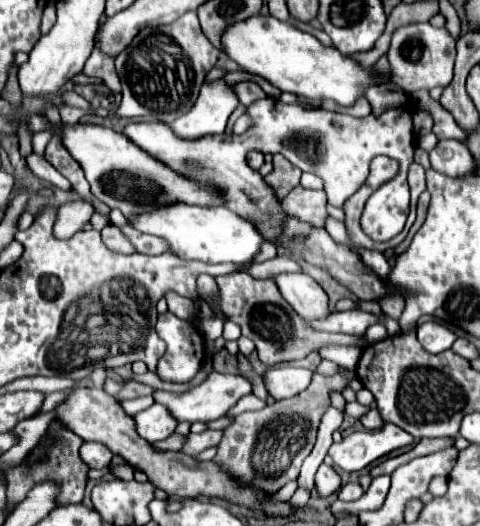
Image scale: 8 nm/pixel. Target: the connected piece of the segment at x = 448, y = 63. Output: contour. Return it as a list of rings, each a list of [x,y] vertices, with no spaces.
[[[408,23],[398,27],[392,33],[388,61],[392,67],[392,83],[400,85],[404,91],[414,93],[418,89],[432,89],[432,87],[448,87],[452,81],[454,71],[454,57],[456,57],[456,39],[448,33],[446,27],[434,27],[432,23]]]

